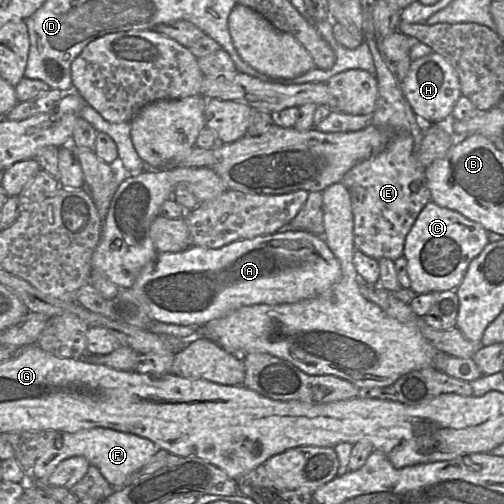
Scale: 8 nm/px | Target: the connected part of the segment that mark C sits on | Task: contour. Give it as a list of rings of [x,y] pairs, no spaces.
[[[428,202],[405,238],[403,256],[407,261],[410,288],[417,295],[455,290],[470,262],[489,242],[488,231],[479,223],[455,210]]]

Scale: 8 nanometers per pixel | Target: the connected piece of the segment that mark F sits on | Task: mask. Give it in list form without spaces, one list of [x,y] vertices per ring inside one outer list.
[[[97,427],[74,433],[62,433],[55,446],[37,458],[29,475],[36,482],[45,482],[62,461],[73,456],[83,456],[90,465],[94,465],[100,470],[113,488],[119,488],[130,476],[139,471],[158,450],[159,447],[147,438],[110,428]]]

